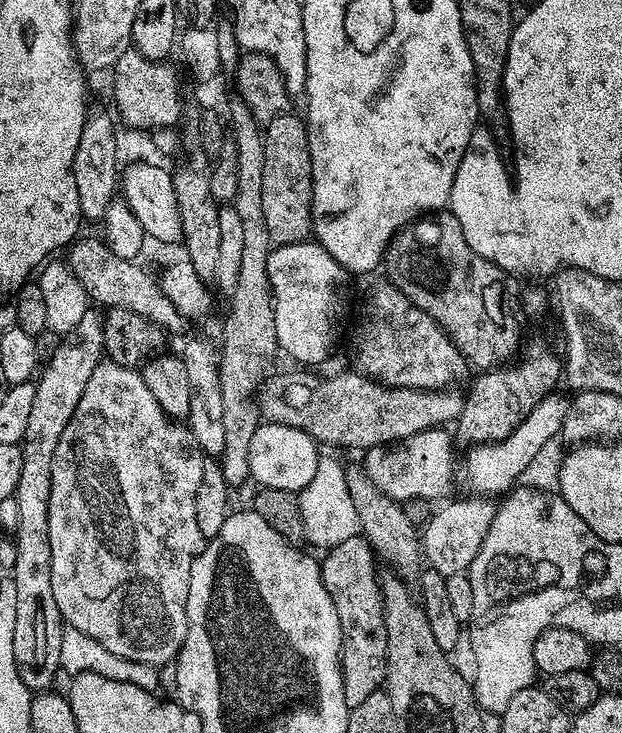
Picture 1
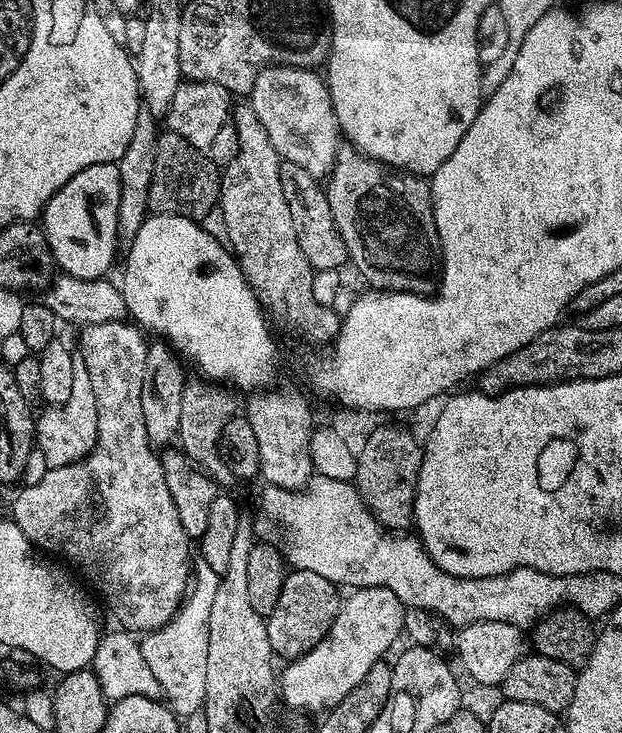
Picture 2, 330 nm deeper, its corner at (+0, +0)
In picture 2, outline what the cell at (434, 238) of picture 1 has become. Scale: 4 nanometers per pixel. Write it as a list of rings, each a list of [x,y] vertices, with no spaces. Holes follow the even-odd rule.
[[[341,146],[332,172],[326,177],[326,191],[330,214],[334,214],[336,231],[342,242],[346,242],[349,261],[369,289],[420,295],[433,293],[441,233],[434,222],[432,189],[425,177],[371,160],[357,148]]]

